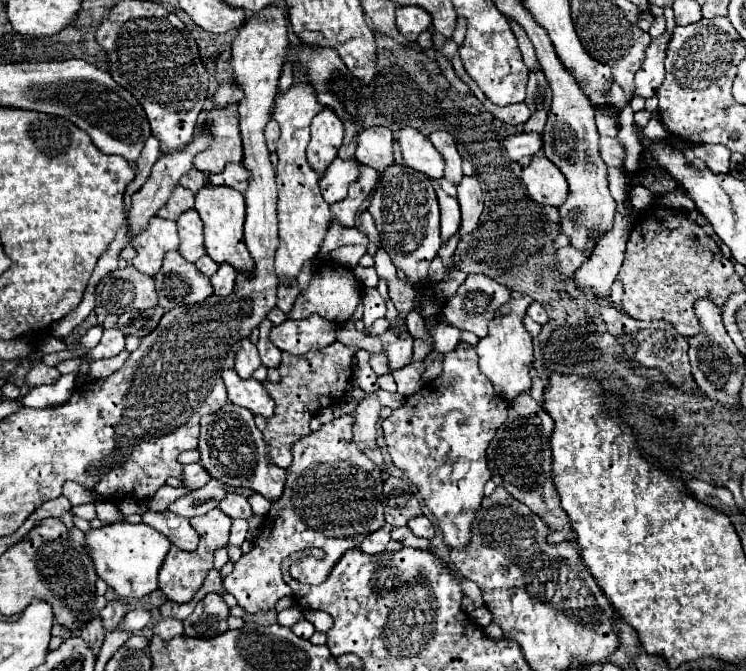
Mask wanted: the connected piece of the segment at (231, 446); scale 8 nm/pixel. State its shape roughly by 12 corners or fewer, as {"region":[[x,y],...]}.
{"region":[[249,409],[203,415],[203,469],[227,487],[281,497],[271,463]]}

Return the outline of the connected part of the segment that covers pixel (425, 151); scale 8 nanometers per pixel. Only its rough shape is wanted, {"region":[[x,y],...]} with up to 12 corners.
{"region":[[401,129],[397,143],[409,167],[441,179],[445,161],[417,129]]}

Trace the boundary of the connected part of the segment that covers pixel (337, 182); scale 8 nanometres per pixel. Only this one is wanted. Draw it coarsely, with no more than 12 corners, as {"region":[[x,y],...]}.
{"region":[[335,157],[319,183],[329,205],[345,199],[359,175],[355,159]]}

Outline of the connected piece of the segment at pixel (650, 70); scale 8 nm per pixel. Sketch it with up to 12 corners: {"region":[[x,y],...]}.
{"region":[[651,41],[635,75],[633,97],[655,95],[665,77],[667,47]]}

